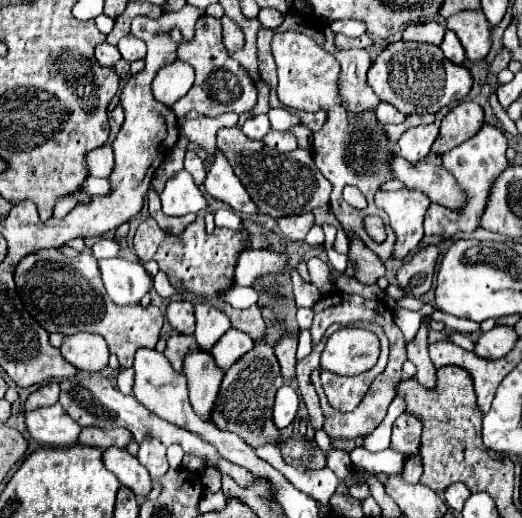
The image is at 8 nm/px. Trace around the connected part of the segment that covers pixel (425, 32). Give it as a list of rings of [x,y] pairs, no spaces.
[[[435,21],[413,23],[413,25],[407,25],[407,29],[403,31],[403,41],[421,41],[421,43],[441,45],[443,35],[445,35],[445,27]]]

